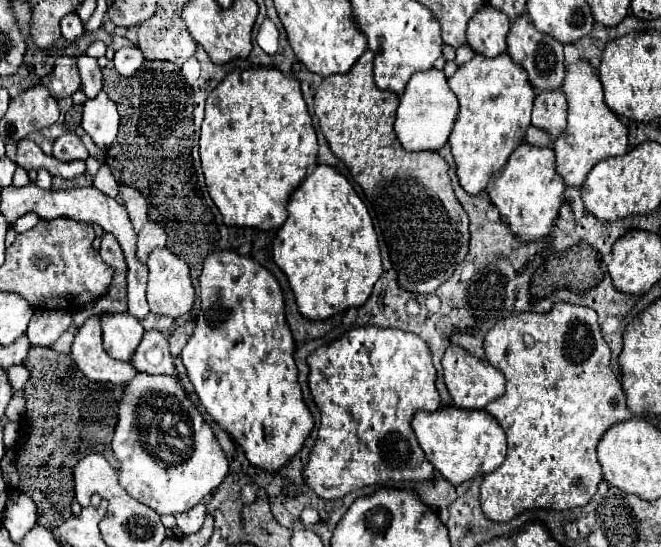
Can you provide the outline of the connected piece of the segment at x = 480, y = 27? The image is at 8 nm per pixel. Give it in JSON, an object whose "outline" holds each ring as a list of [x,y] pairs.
{"outline":[[[484,4],[468,22],[466,40],[468,46],[482,56],[494,58],[506,52],[506,34],[510,28],[510,20],[502,16],[496,8]]]}

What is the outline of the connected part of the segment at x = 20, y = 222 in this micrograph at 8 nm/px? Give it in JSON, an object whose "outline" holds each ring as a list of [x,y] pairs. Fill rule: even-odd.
{"outline":[[[26,214],[26,216],[18,218],[18,220],[12,224],[12,228],[16,230],[16,234],[20,234],[22,230],[30,230],[30,228],[34,228],[34,226],[36,226],[36,216],[34,216],[34,214]]]}

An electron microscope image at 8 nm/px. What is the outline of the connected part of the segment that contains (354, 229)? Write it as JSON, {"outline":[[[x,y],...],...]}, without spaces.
{"outline":[[[316,166],[316,170],[312,170],[304,178],[304,182],[290,194],[286,210],[288,218],[278,230],[272,248],[274,262],[286,274],[300,314],[310,320],[326,320],[346,308],[362,306],[368,300],[374,282],[382,276],[382,262],[376,230],[372,226],[368,208],[360,200],[352,184],[336,168]]]}

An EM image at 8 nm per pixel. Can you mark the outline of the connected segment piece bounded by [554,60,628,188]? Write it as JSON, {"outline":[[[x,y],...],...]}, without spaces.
{"outline":[[[578,60],[568,66],[566,80],[562,92],[568,100],[568,128],[566,136],[554,144],[558,174],[566,182],[566,186],[580,188],[586,180],[586,174],[600,162],[610,156],[622,156],[628,152],[628,128],[620,116],[616,116],[604,102],[602,84],[598,74],[586,64]]]}

